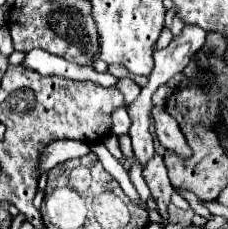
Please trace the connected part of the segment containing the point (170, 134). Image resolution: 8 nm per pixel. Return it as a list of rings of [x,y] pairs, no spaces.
[[[153,107],[153,119],[155,119],[155,135],[165,149],[177,153],[177,157],[181,159],[191,157],[191,147],[187,145],[187,139],[183,137],[177,121],[163,107]]]

